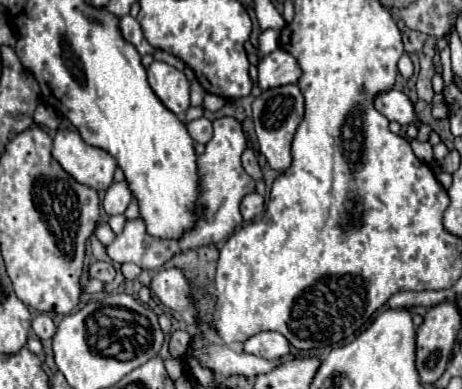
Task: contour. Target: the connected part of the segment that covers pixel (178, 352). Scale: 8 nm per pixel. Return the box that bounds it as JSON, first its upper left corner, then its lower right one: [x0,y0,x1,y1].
[169,330,191,358]

